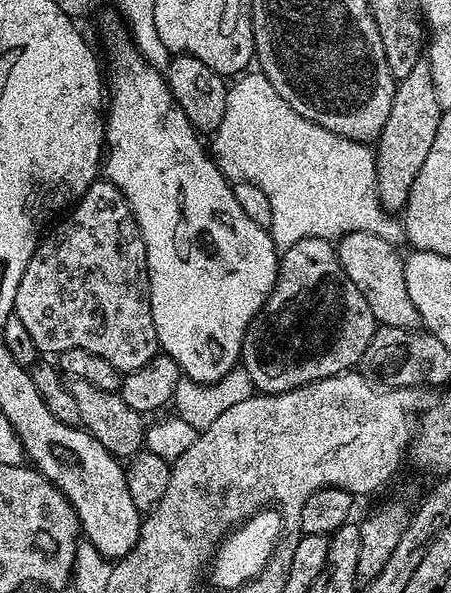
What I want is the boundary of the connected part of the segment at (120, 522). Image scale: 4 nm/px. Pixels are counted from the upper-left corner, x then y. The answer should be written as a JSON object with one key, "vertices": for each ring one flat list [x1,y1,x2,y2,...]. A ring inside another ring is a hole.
{"vertices":[[93,438,93,450,89,450,85,458,77,458,77,462,65,462,65,458,61,458,53,475,49,475,49,470,44,470,44,467,35,468,65,493,65,499,73,503,81,522,81,534,87,536,87,541,110,560,127,556,127,552,135,548,139,540,139,521,143,516,131,500,122,463,113,462,113,458,111,451]]}

